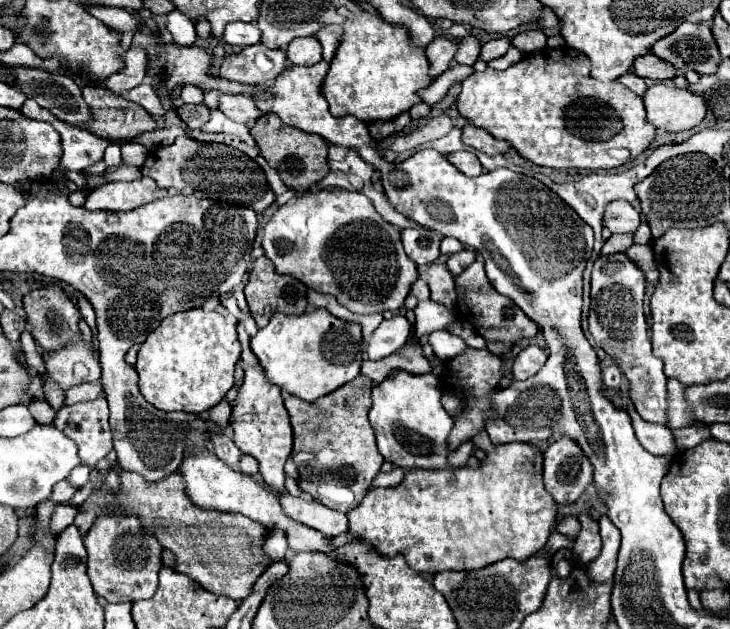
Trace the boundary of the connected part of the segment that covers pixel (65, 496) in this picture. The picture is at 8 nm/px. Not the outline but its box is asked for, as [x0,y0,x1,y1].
[51,479,77,503]

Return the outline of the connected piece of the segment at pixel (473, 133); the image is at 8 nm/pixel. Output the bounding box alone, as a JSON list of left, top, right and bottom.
[463,123,513,155]

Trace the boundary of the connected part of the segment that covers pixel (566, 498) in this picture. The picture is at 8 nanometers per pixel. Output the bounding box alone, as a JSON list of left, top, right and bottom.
[543,437,593,505]

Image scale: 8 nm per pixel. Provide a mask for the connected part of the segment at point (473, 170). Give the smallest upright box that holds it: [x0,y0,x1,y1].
[447,151,483,177]

